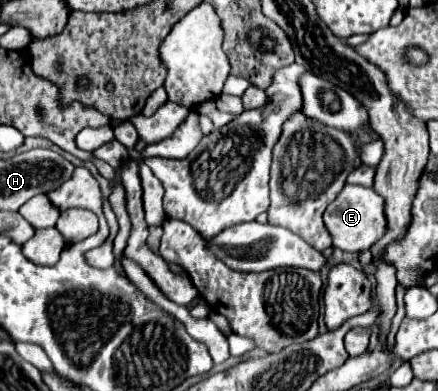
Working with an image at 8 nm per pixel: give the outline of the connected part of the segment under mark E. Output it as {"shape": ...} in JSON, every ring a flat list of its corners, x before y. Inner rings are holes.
{"shape":[[346,185,336,201,332,201,324,211,326,229,332,235,332,245,342,251,364,251,370,249,382,235,386,227,384,217,384,201,374,189,366,189,360,185]]}

